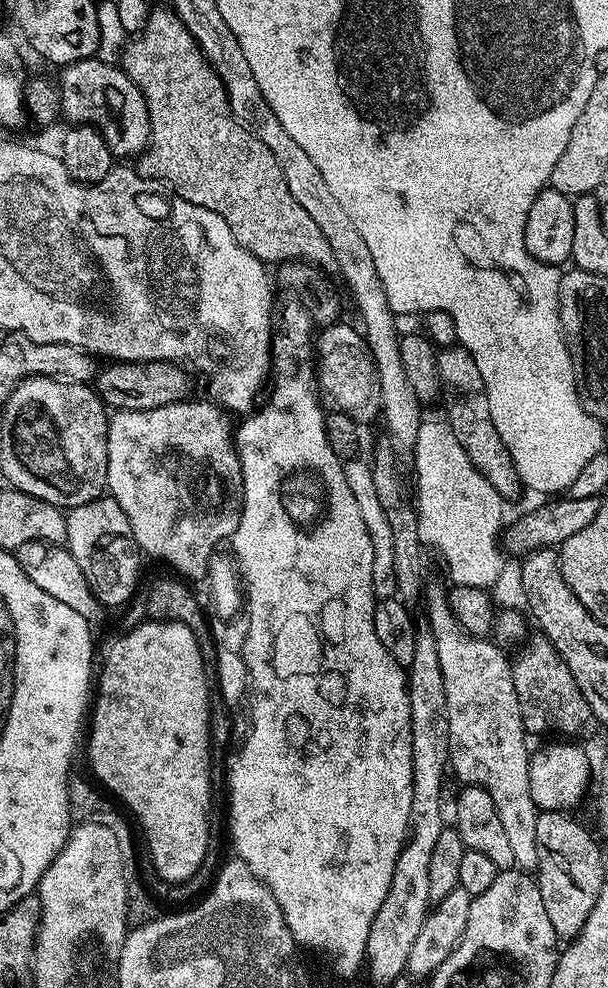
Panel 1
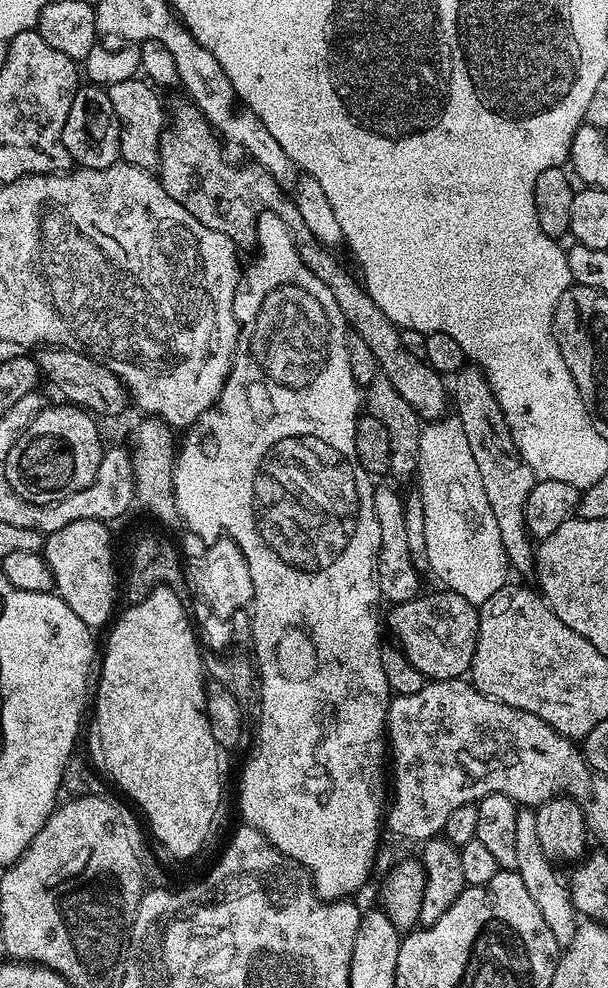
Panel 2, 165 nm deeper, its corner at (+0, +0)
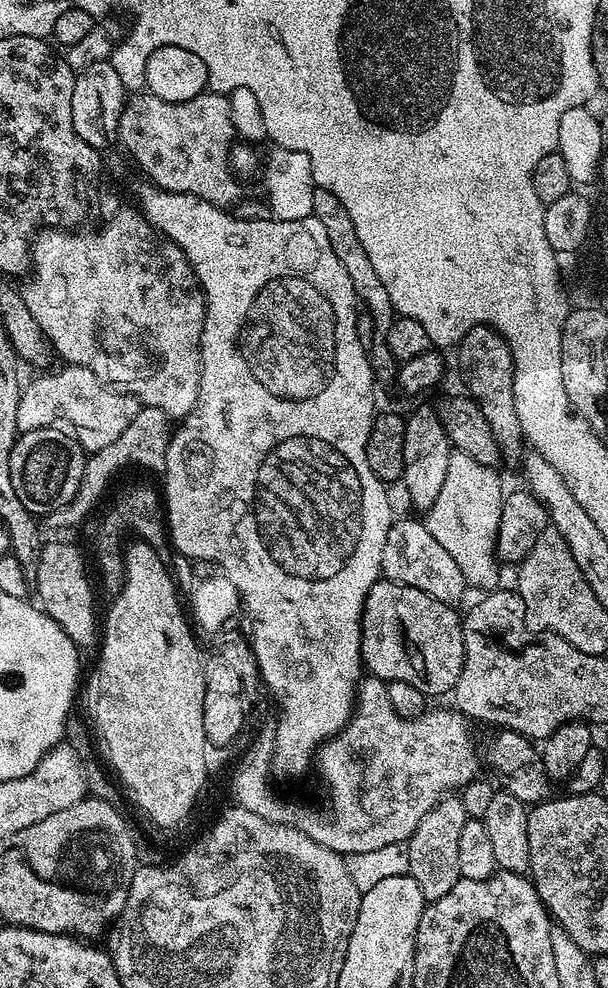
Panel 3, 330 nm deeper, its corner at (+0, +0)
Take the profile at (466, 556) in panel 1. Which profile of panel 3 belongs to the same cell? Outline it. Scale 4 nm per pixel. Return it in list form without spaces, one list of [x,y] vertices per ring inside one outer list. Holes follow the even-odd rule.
[[[453,451],[450,467],[446,470],[446,482],[442,482],[442,494],[438,502],[427,509],[426,523],[430,534],[438,538],[450,558],[458,562],[464,581],[473,589],[492,590],[500,580],[501,565],[496,558],[496,535],[504,509],[505,489],[500,489],[500,476],[496,468],[476,462],[470,454]]]

